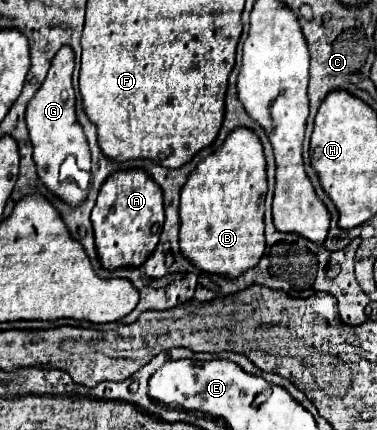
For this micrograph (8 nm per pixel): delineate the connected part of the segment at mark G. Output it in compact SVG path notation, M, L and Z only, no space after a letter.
M62 48L50 66L50 72L40 86L40 90L34 94L34 98L28 102L26 110L26 124L30 132L30 140L34 146L34 164L36 172L42 180L42 184L58 196L62 202L68 206L80 206L88 192L80 190L74 182L60 182L58 180L58 168L64 162L68 154L74 154L78 160L78 166L90 168L90 150L88 142L84 136L82 126L76 120L76 110L74 110L74 86L72 86L72 72L74 72L74 52L72 48Z

